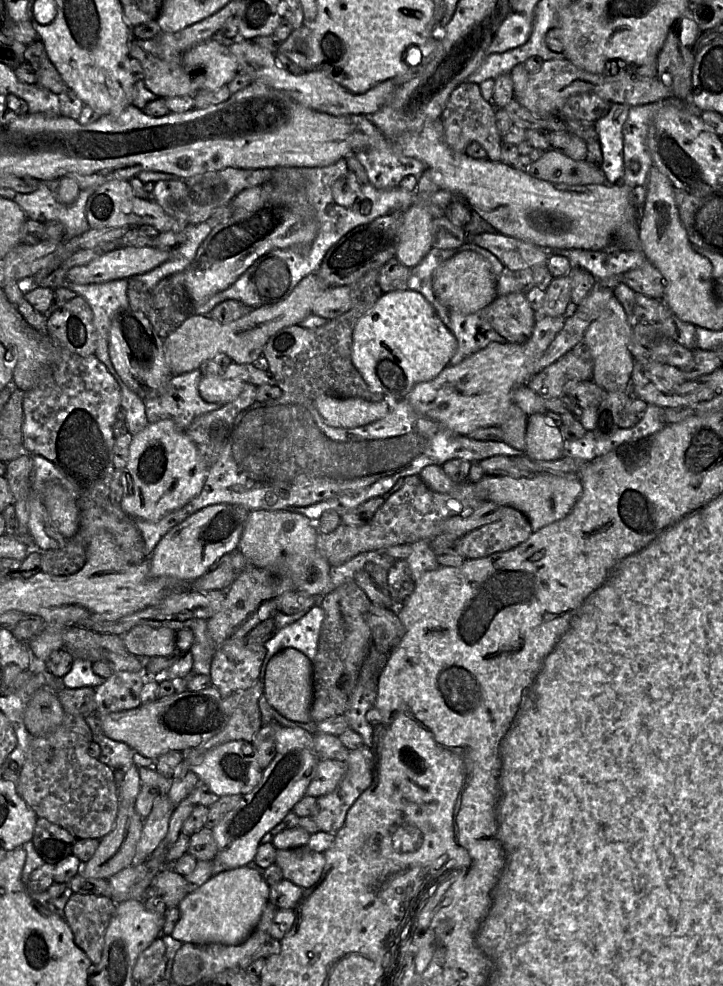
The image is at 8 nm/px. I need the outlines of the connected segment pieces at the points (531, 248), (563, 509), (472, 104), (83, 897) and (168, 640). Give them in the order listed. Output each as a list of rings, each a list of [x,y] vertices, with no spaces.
[[[479,233],[476,235],[467,235],[467,241],[473,242],[477,246],[490,251],[502,262],[504,267],[507,267],[511,270],[523,270],[523,269],[528,269],[528,268],[532,269],[533,266],[545,265],[545,264],[547,264],[548,266],[549,256],[544,249],[549,249],[549,248],[541,248],[531,242],[527,242],[527,241],[524,241],[515,237],[506,236],[500,233]]]
[[[531,473],[520,477],[485,475],[475,484],[478,499],[516,508],[528,518],[533,532],[565,518],[582,494],[582,483],[573,474]]]
[[[464,82],[451,94],[445,110],[442,113],[444,140],[451,150],[466,153],[469,143],[478,142],[486,151],[488,159],[502,162],[502,134],[496,121],[496,107],[481,94],[480,85]]]
[[[73,893],[65,905],[65,921],[72,930],[76,945],[84,951],[93,965],[99,964],[105,943],[105,933],[117,904],[109,897]]]
[[[139,624],[121,635],[126,649],[133,655],[142,657],[164,657],[174,654],[177,631],[167,628],[154,628]]]

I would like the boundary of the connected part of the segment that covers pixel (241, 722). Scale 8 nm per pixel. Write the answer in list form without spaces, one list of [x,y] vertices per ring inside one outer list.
[[[259,680],[250,688],[234,695],[234,709],[224,729],[203,743],[202,749],[211,749],[221,744],[245,740],[253,741],[262,727],[259,699],[264,695],[264,682]]]

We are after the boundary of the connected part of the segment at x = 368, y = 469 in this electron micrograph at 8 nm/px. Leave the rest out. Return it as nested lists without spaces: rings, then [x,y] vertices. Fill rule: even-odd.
[[[283,393],[277,399],[255,401],[236,418],[228,441],[218,459],[209,469],[207,480],[200,494],[182,508],[170,512],[156,522],[133,518],[145,541],[147,558],[160,540],[175,526],[201,509],[221,503],[237,504],[249,511],[291,510],[319,520],[328,510],[345,514],[369,499],[390,491],[400,479],[420,475],[428,465],[440,465],[451,459],[480,462],[494,456],[523,454],[502,440],[479,441],[455,434],[439,423],[419,414],[407,399],[393,402],[389,413],[376,422],[354,428],[332,427],[325,423],[313,400],[301,394]]]

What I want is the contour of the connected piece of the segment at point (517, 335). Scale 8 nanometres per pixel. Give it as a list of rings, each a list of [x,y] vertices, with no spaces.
[[[522,293],[497,295],[489,305],[481,309],[481,316],[507,342],[514,344],[525,343],[536,322],[535,310]]]

